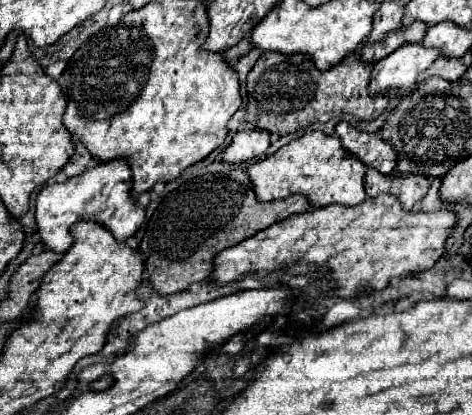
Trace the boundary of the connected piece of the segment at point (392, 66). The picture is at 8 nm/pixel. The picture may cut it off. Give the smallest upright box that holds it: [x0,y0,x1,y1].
[370,44,440,94]

